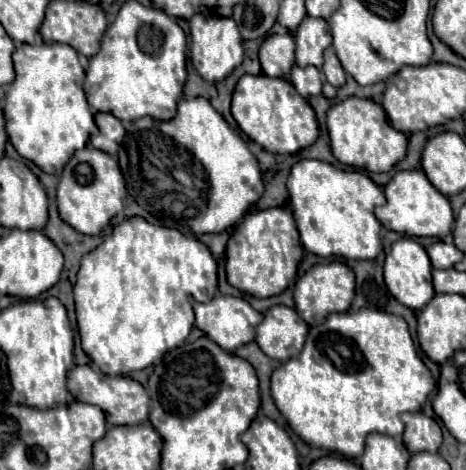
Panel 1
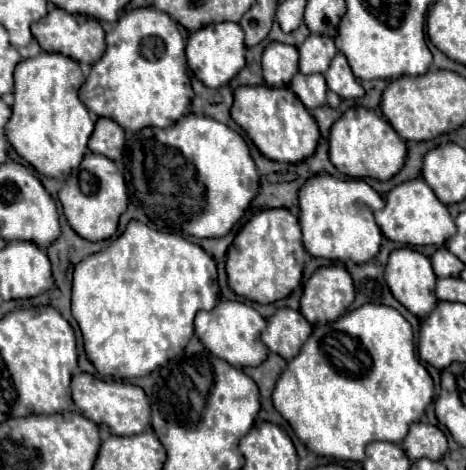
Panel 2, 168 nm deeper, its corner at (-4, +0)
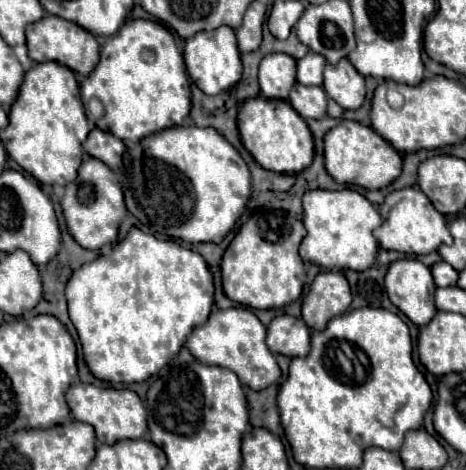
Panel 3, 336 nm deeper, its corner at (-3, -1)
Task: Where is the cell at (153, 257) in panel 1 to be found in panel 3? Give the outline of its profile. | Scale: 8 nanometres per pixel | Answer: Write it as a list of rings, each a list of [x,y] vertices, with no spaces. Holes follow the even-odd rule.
[[[131,228],[127,238],[115,244],[109,256],[99,256],[73,272],[65,296],[69,302],[69,318],[77,328],[83,356],[93,376],[113,384],[133,384],[157,374],[179,354],[191,330],[207,320],[213,308],[215,286],[201,254],[183,248],[173,240],[159,240],[139,228]]]

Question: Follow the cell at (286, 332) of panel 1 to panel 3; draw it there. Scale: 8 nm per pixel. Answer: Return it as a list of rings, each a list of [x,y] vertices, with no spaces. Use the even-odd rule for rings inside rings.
[[[281,314],[271,320],[267,326],[267,346],[275,354],[283,354],[289,358],[305,356],[309,350],[311,330],[301,318]]]

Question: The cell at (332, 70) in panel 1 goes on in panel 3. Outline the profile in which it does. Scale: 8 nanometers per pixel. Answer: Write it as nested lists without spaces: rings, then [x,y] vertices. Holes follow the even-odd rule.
[[[341,58],[335,66],[325,66],[323,88],[345,110],[357,110],[365,102],[365,78],[347,58]]]

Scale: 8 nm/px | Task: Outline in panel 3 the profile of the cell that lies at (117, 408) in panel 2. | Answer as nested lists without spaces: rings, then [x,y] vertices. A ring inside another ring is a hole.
[[[73,384],[67,390],[67,404],[79,422],[87,422],[95,428],[95,434],[105,444],[115,444],[117,440],[137,440],[147,436],[147,412],[137,392],[99,388],[93,384]]]

